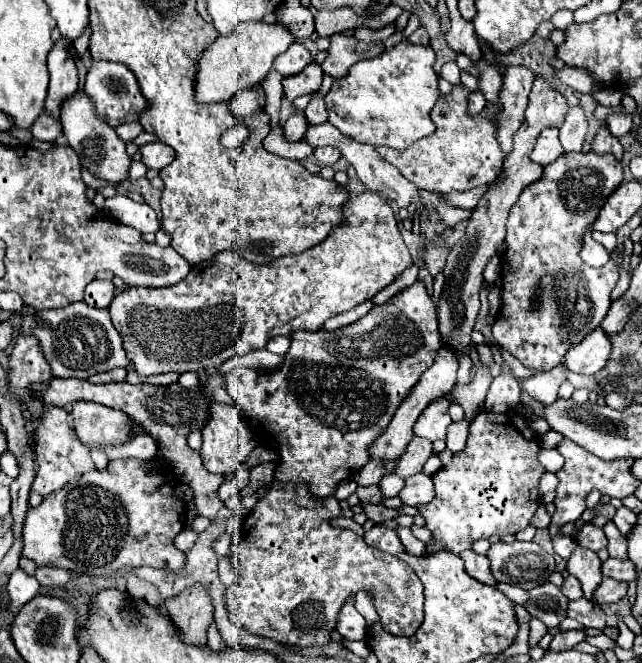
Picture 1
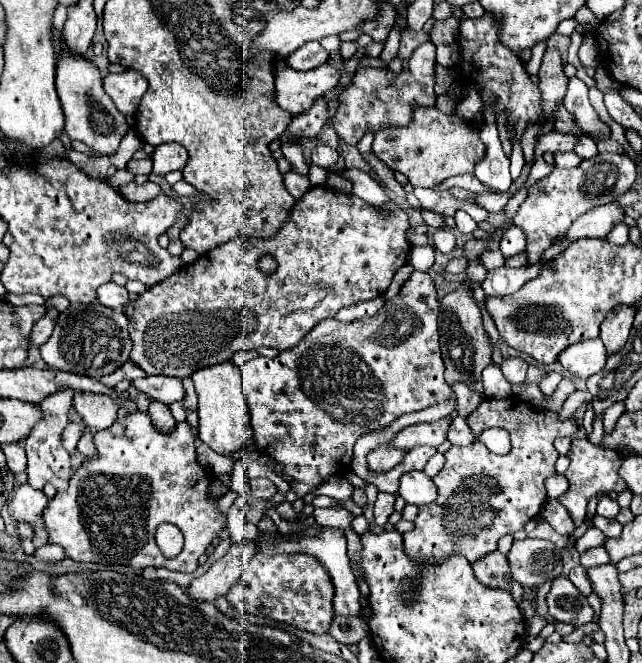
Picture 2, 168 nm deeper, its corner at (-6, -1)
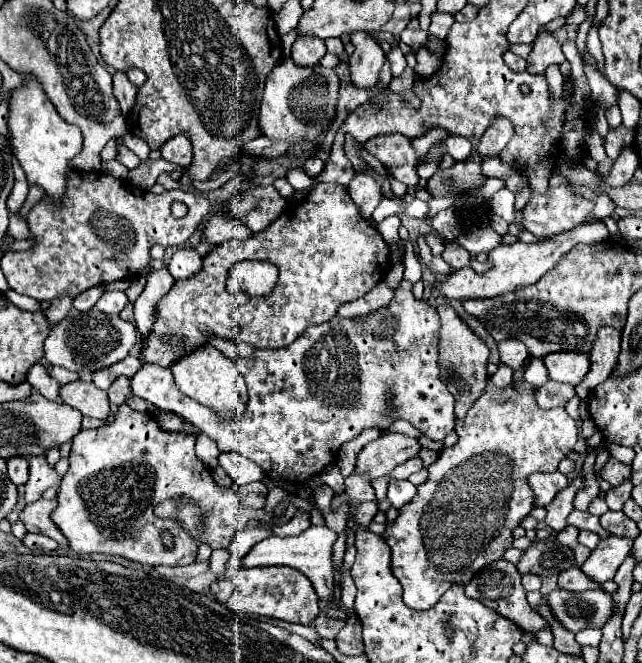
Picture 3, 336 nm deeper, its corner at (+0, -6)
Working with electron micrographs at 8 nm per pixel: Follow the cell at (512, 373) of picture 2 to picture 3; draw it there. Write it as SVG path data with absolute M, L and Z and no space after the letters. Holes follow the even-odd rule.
M502 341L498 343L498 351L500 351L500 361L514 371L518 371L528 357L528 351L524 349L524 345L520 345L520 341Z

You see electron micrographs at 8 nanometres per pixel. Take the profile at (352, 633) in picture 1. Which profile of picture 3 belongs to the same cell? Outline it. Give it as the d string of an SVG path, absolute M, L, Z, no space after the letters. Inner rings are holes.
M310 527L300 535L294 537L268 537L256 543L250 553L244 557L244 567L266 567L266 565L286 565L292 569L302 571L314 585L320 601L332 603L336 591L336 577L334 577L334 561L332 561L332 545L336 543L338 535L324 527Z

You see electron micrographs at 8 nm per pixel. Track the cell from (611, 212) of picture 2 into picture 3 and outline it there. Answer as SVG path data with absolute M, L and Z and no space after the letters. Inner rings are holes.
M592 221L592 223L582 223L570 231L562 231L554 237L548 237L540 243L514 243L514 245L498 245L496 249L490 251L488 259L494 263L494 267L490 271L486 271L484 275L478 275L472 267L462 267L458 271L454 271L450 277L446 277L442 283L438 283L438 289L452 299L480 299L480 297L496 297L500 293L508 293L520 285L532 285L536 283L548 269L554 269L560 259L578 243L586 243L586 245L594 245L598 241L608 239L610 233L606 229L606 225L602 221Z

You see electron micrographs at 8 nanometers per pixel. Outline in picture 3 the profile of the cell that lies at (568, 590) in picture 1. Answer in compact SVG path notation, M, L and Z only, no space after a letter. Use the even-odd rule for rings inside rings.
M570 567L568 571L562 571L558 577L558 585L560 585L560 589L566 589L566 591L588 591L588 589L600 587L596 581L592 581L588 575L584 575L580 571L580 567Z

